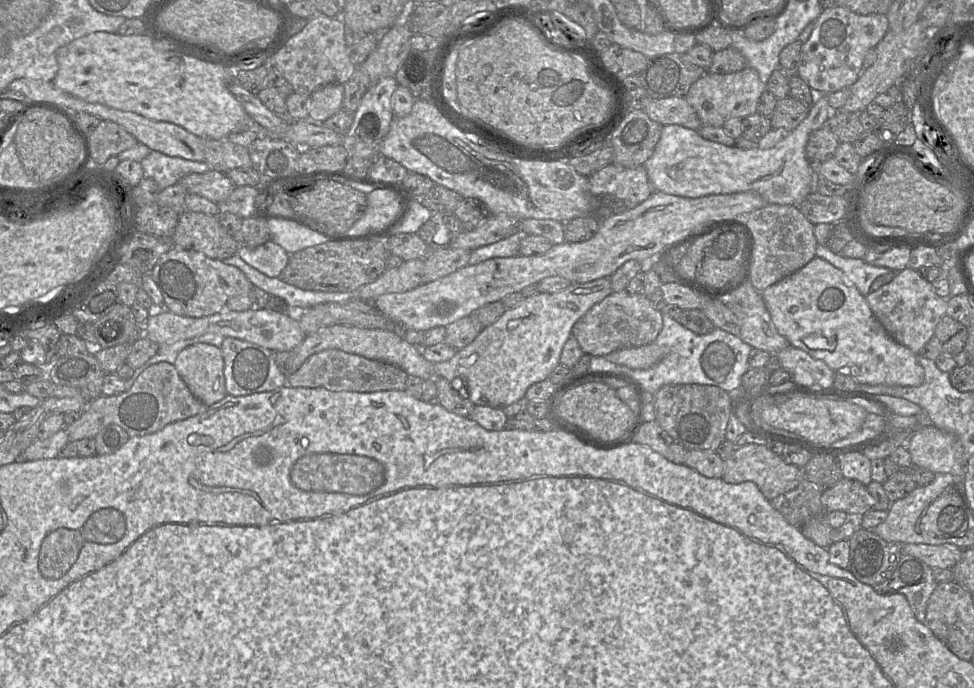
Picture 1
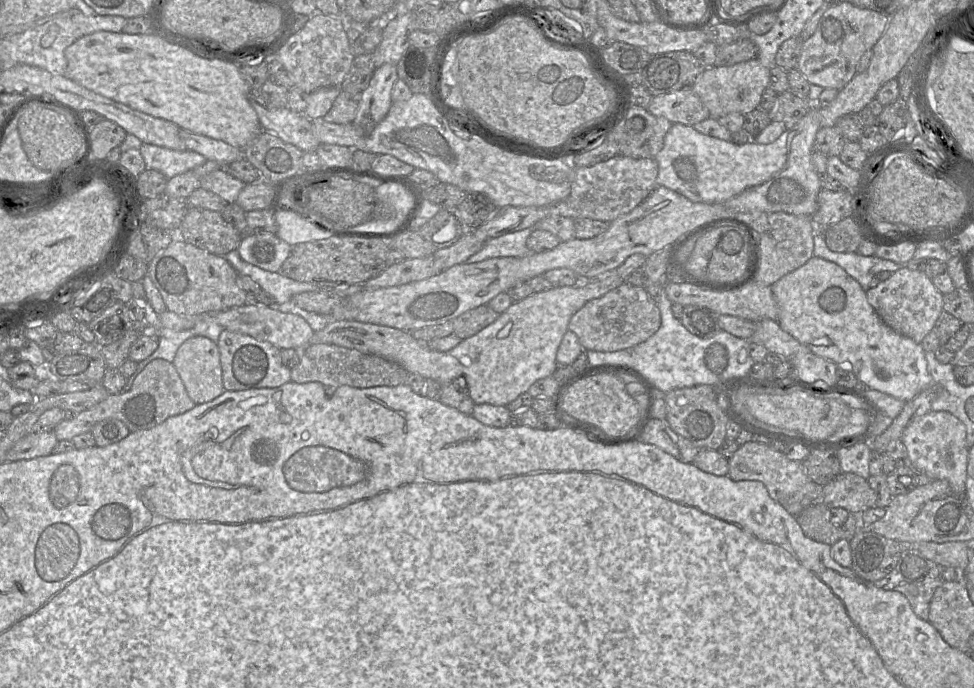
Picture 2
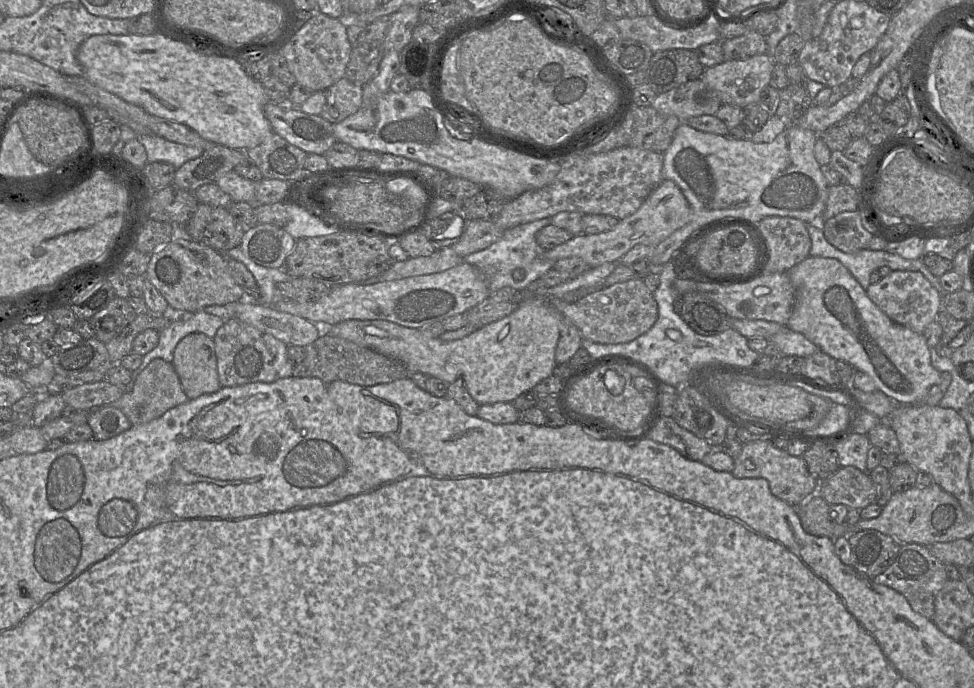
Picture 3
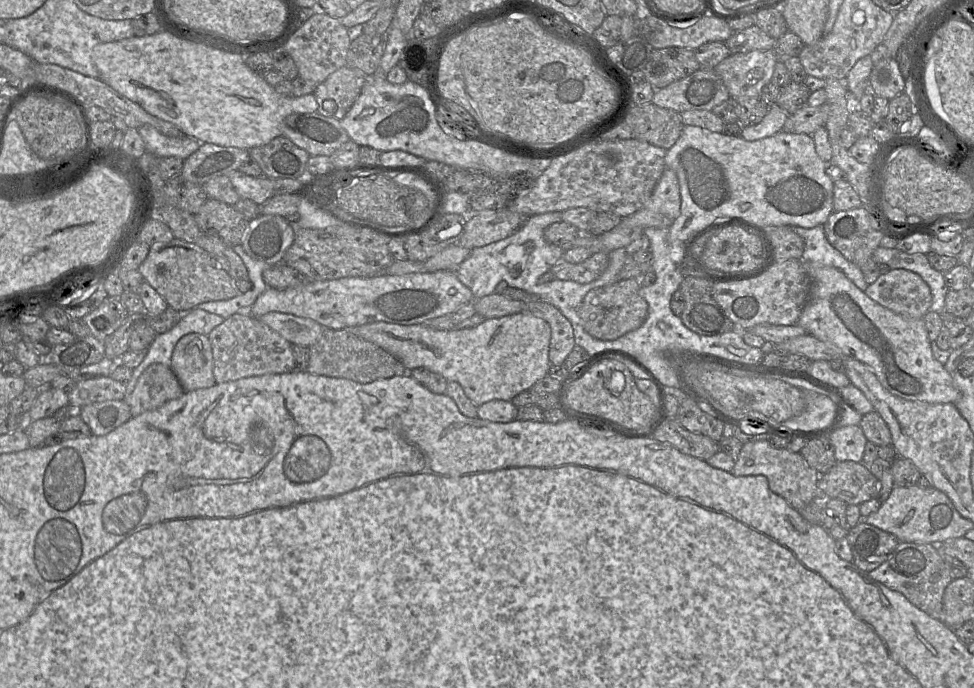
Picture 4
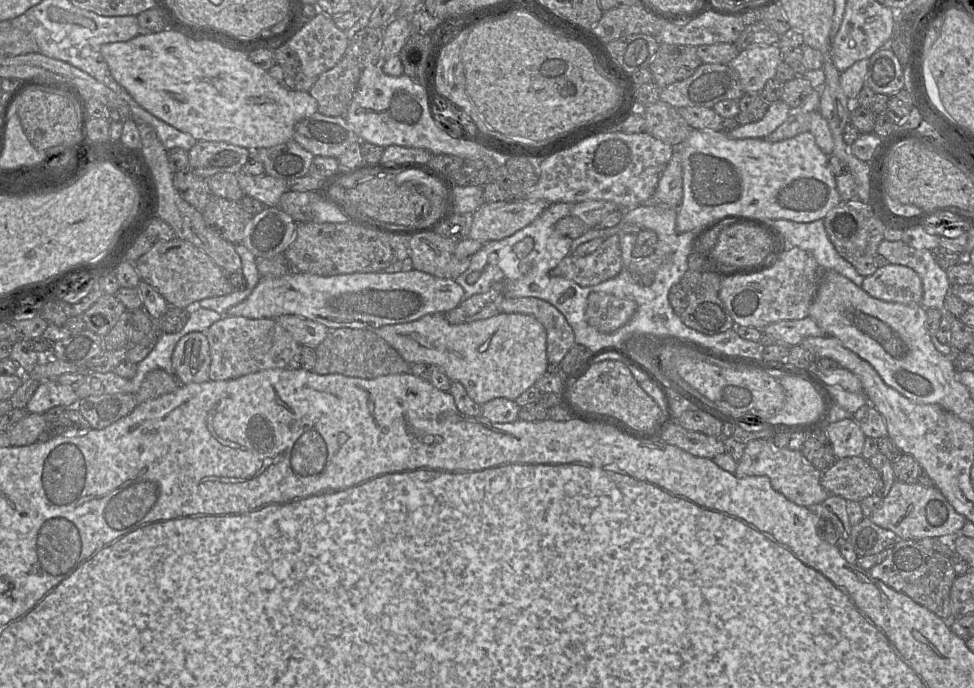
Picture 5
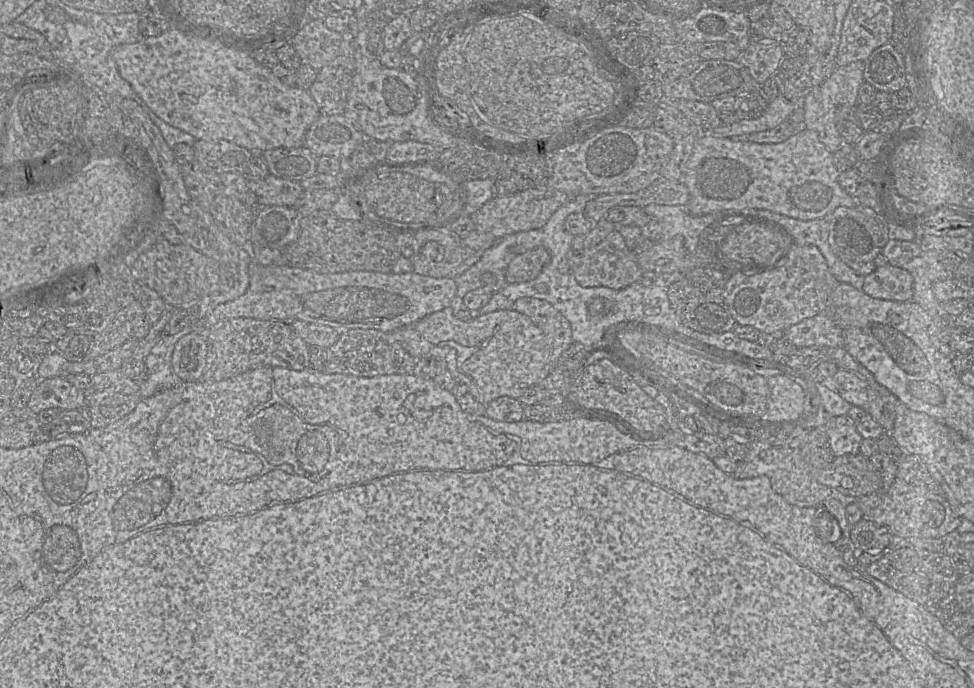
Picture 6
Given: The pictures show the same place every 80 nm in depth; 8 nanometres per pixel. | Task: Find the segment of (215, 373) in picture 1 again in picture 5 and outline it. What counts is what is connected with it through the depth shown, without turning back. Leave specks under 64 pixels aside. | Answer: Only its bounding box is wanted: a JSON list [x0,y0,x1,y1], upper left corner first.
[172,333,210,385]

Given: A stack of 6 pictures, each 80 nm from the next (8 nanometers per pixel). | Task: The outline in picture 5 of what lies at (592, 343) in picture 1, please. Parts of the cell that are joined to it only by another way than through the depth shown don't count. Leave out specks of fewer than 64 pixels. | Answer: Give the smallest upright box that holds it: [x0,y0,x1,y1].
[586,293,637,333]

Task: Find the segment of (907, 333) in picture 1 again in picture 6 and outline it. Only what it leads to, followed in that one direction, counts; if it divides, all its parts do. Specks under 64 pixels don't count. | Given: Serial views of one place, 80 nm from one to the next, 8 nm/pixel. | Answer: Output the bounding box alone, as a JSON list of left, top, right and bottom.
[862,263,913,302]

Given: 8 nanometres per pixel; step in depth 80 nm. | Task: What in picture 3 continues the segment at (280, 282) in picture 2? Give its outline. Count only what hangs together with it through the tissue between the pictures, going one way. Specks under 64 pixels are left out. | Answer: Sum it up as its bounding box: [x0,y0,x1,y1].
[222,246,292,306]

